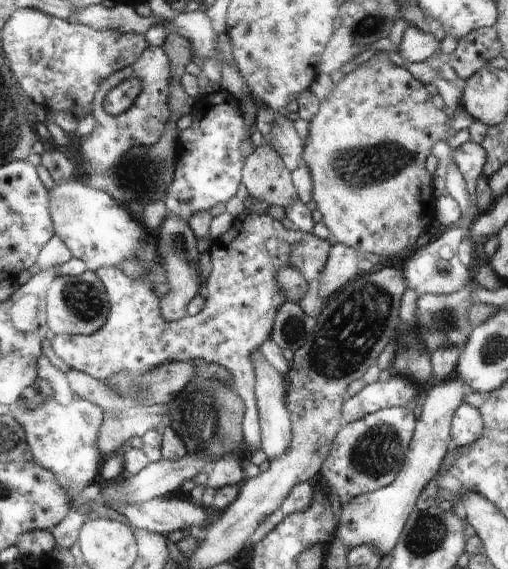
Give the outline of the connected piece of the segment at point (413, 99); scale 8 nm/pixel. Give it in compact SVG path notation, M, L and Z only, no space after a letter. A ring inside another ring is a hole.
M387 52L375 53L369 60L357 65L355 70L347 73L337 83L333 84L331 91L325 99L320 102L319 112L309 123L308 136L304 138L303 162L304 166L309 169L313 185L312 207L315 207L322 214L322 222L329 229L330 235L335 242L353 247L359 252L373 252L379 256L391 256L397 254L407 247L419 244L423 240L423 232L427 228L433 228L439 225L438 208L436 207L435 194L432 187L431 172L427 171L427 160L431 160L433 154L433 145L435 142L451 140L455 136L455 124L451 124L452 118L435 104L435 92L427 88L427 84L419 82L405 67L399 67L393 63Z

